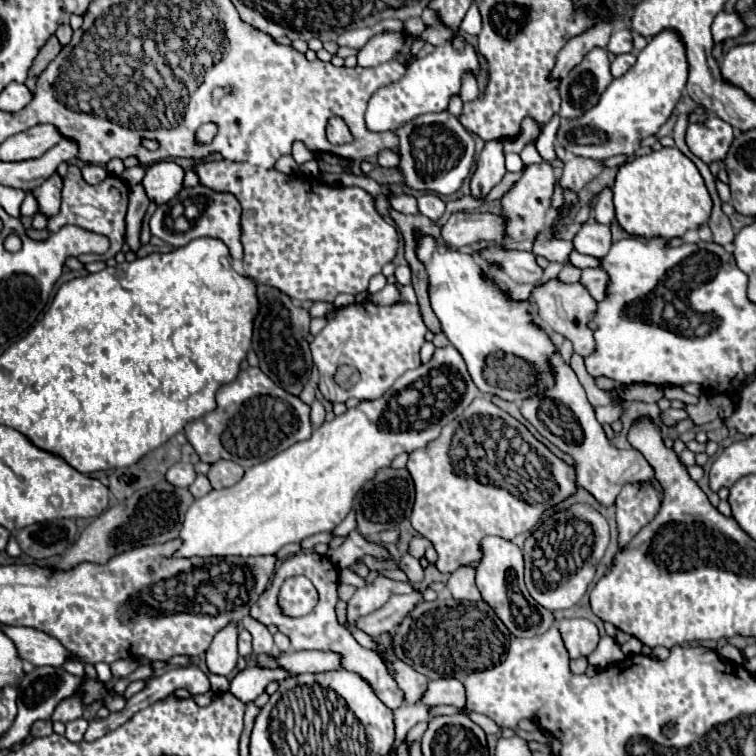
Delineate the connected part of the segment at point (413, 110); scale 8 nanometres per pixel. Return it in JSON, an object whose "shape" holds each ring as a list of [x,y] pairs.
{"shape":[[[450,43],[436,47],[428,57],[416,59],[400,81],[380,87],[372,95],[372,99],[368,101],[368,109],[366,109],[368,129],[370,131],[394,131],[398,129],[398,125],[406,125],[406,121],[412,121],[414,117],[420,117],[424,113],[444,111],[448,107],[450,97],[460,91],[460,79],[466,71],[478,73],[478,55],[470,45],[466,45],[464,51],[454,51]]]}

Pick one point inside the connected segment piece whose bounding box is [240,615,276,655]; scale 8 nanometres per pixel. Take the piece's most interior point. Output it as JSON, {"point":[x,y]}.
{"point":[263,642]}

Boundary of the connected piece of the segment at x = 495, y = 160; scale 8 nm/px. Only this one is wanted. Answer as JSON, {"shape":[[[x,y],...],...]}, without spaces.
{"shape":[[[504,139],[486,143],[480,157],[476,159],[478,167],[476,167],[472,181],[470,181],[470,195],[474,199],[484,199],[490,193],[490,189],[496,183],[500,183],[500,179],[504,177],[506,167],[504,167],[502,145],[504,145]]]}

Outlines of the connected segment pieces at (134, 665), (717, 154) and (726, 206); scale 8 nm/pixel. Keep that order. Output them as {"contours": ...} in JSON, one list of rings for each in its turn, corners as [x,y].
{"contours":[[[[134,658],[122,659],[115,661],[110,665],[113,677],[118,680],[131,674],[139,667],[138,662]]],[[[708,117],[702,123],[690,123],[686,131],[688,149],[706,165],[722,161],[734,141],[732,127],[720,117]]],[[[722,203],[722,209],[724,209],[724,213],[730,217],[734,231],[738,231],[738,229],[742,229],[742,227],[746,227],[746,225],[752,225],[752,223],[754,223],[754,219],[752,219],[752,217],[740,215],[740,213],[730,205],[730,203]]]]}

